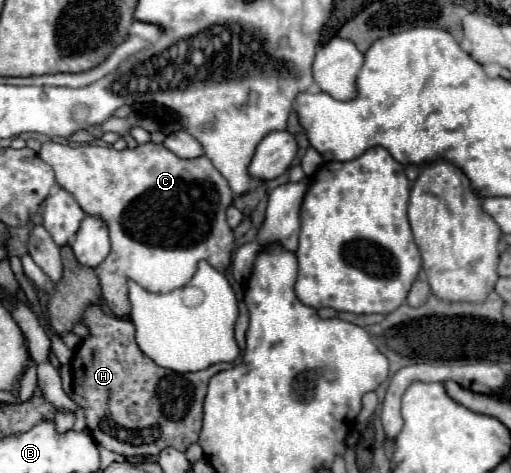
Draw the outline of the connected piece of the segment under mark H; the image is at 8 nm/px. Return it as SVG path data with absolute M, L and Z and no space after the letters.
M90 304L84 310L82 322L88 328L88 336L80 342L70 362L72 400L84 412L90 436L102 448L122 456L158 456L168 446L184 452L196 442L202 428L206 386L216 372L178 374L156 366L138 348L134 324L104 314L98 304Z

